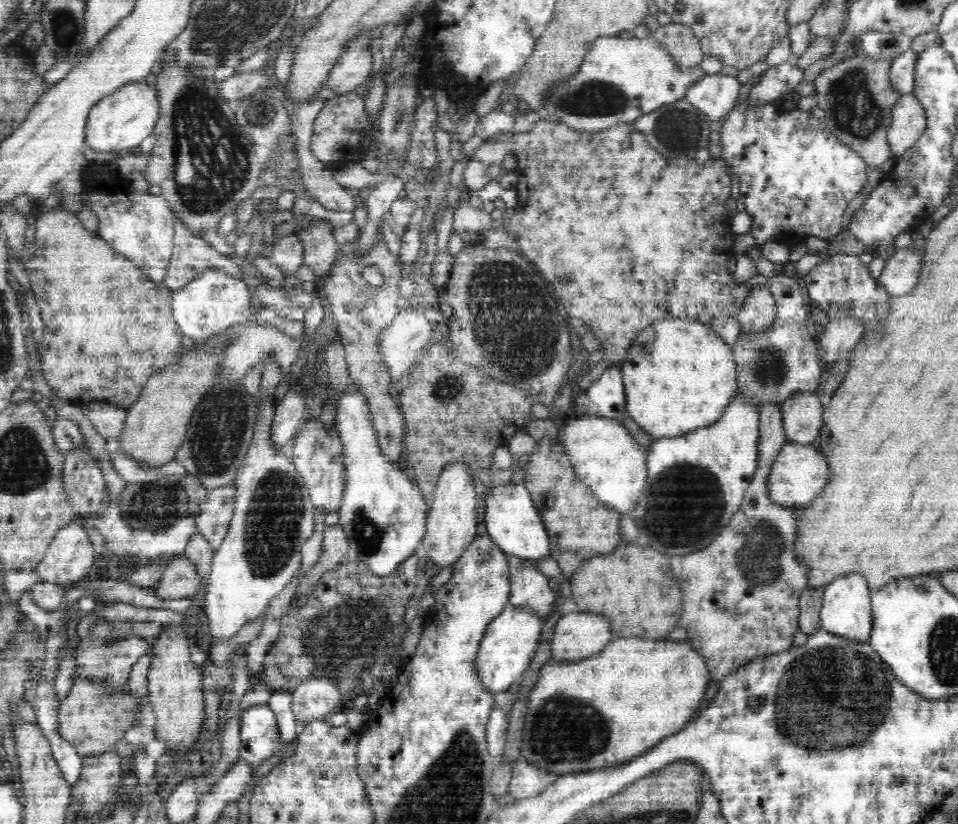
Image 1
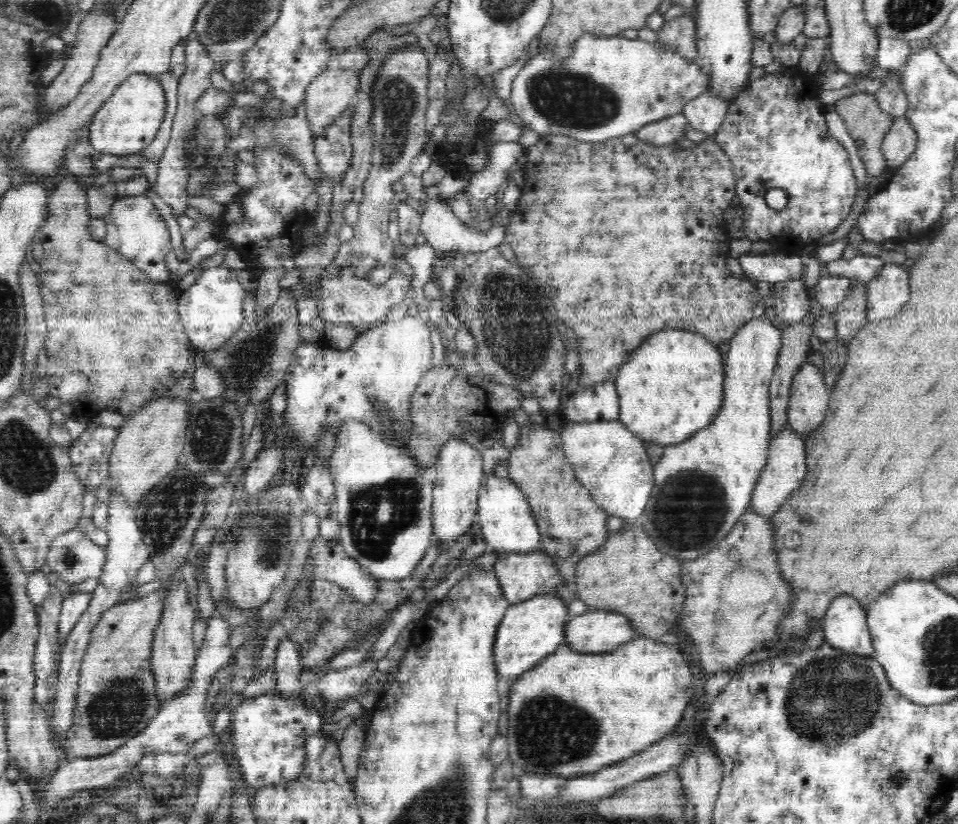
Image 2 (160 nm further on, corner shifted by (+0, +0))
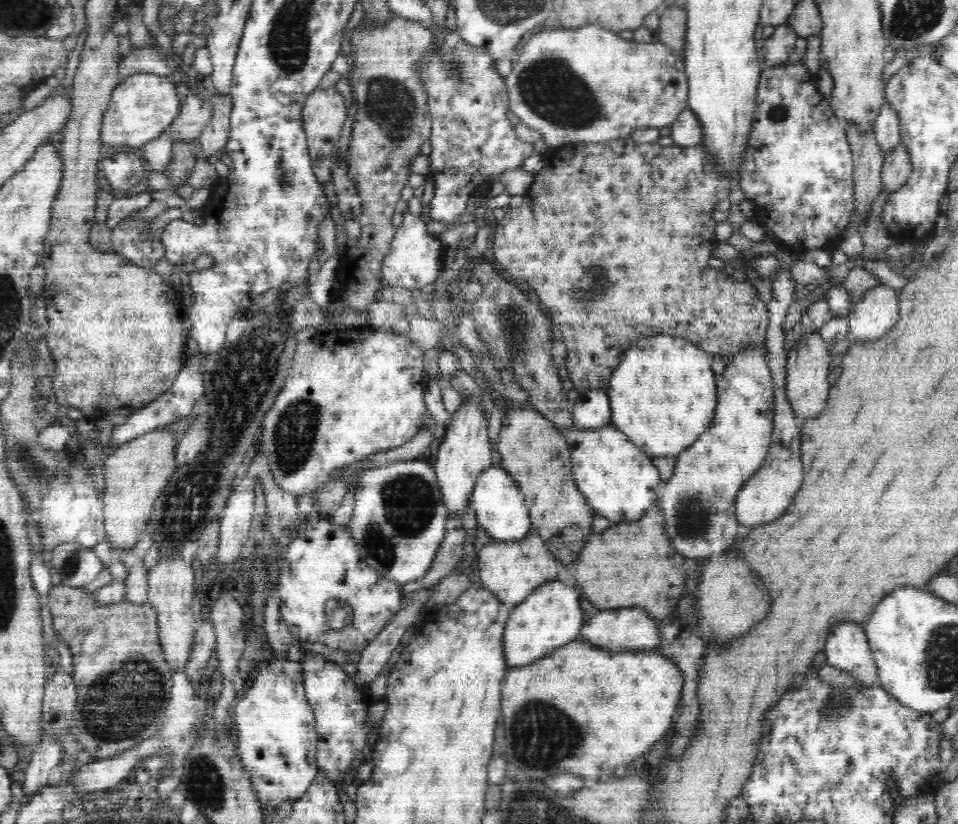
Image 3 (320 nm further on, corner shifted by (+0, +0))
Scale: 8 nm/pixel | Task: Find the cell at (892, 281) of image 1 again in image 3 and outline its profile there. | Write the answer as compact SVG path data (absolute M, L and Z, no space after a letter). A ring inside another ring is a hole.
M886 285L870 288L847 318L852 344L886 334L899 319L899 293Z

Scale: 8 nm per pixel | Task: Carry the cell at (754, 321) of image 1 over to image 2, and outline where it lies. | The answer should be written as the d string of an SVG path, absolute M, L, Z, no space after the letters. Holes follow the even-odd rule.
M765 316L750 318L735 331L724 360L725 392L717 417L690 440L664 447L664 456L653 464L655 486L642 524L660 552L687 561L714 550L750 506L771 441L769 392L782 333Z

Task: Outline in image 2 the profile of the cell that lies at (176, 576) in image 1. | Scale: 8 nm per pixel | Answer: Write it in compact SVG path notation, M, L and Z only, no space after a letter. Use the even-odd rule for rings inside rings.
M162 584L147 596L116 604L103 612L90 631L89 645L80 666L71 730L67 735L72 757L105 757L146 730L160 703L150 670L154 630L160 622L170 587Z

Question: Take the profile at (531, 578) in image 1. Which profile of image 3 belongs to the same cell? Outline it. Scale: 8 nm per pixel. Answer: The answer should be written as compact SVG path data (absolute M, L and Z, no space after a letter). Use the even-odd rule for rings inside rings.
M535 530L519 541L492 540L478 546L477 551L478 582L501 599L509 614L540 585L557 578L558 560L550 553L550 549Z

